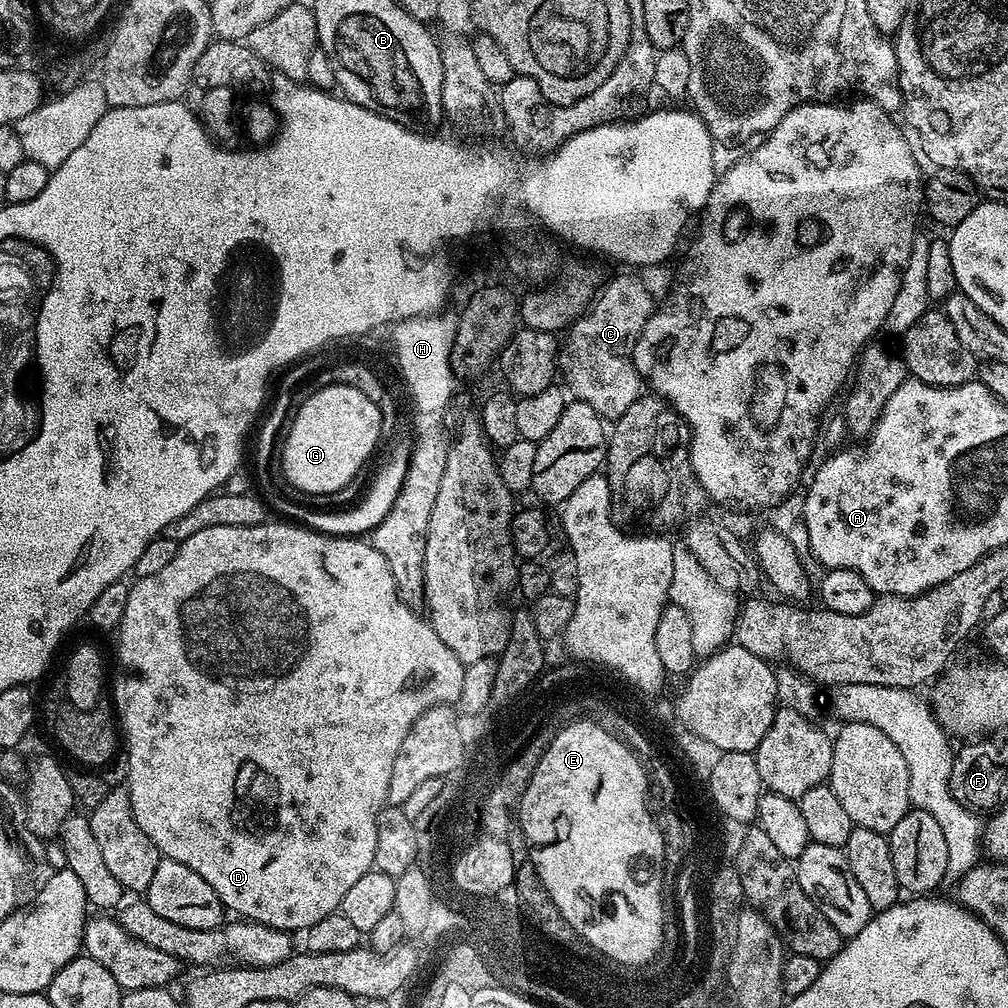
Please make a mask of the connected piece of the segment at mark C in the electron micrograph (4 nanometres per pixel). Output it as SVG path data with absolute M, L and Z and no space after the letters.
M616 276L604 289L601 287L599 289L598 295L589 303L586 311L567 329L566 335L568 335L568 357L563 357L562 360L562 380L564 376L563 383L566 385L567 391L571 393L573 397L582 402L586 402L590 406L594 406L594 410L607 421L615 422L622 414L626 413L629 409L630 404L638 399L642 395L642 388L640 388L640 376L636 371L638 371L638 365L633 360L633 356L636 350L636 343L638 338L642 334L642 330L646 326L648 319L652 317L654 311L654 303L652 304L652 296L648 293L648 288L639 280L636 276Z

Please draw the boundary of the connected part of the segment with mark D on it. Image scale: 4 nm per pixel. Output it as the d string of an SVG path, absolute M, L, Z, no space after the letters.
M265 522L258 526L210 526L210 530L198 530L198 534L190 534L190 538L179 541L176 557L171 560L164 569L158 570L153 576L141 576L128 589L126 598L126 611L122 614L122 622L118 629L120 635L120 660L136 672L128 680L124 688L124 697L120 700L120 712L124 715L122 720L122 744L128 747L128 781L126 787L130 794L130 806L134 810L134 818L138 826L142 826L142 834L154 842L154 846L160 851L165 860L182 862L182 866L190 866L198 878L202 878L218 894L218 898L224 903L229 913L245 920L252 920L255 924L265 924L276 928L279 932L294 933L299 928L314 926L322 918L326 918L331 912L340 911L342 898L354 887L354 882L362 878L362 874L373 871L374 868L374 842L376 841L376 819L381 810L388 804L388 787L390 786L390 770L394 770L394 758L398 758L398 749L406 734L410 734L410 726L426 714L426 710L436 708L440 704L455 705L462 694L462 678L464 677L465 664L460 661L434 634L431 624L423 615L418 616L413 607L400 599L400 591L394 582L394 574L390 574L390 562L374 550L374 546L364 538L350 536L328 536L321 532L311 530L307 526L301 526L296 522L280 522L284 524L271 524Z

